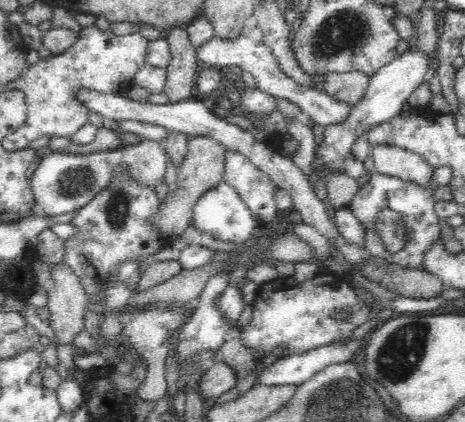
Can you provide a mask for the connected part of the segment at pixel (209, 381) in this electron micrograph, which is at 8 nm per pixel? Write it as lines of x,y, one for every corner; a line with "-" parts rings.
216,360
202,375
199,388
207,401
220,397
223,392
236,386
237,370
224,360

